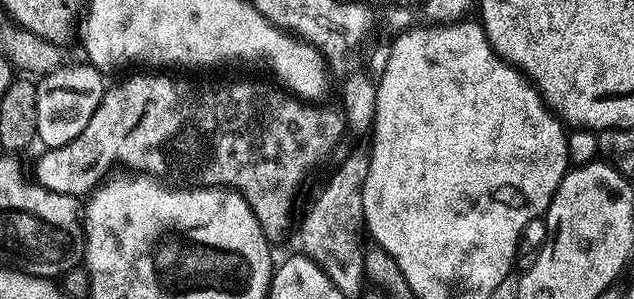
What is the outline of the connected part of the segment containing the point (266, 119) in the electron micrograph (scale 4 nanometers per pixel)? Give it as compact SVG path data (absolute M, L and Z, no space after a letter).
M135 74L139 76L131 76L128 80L120 82L116 88L108 87L104 91L101 102L97 106L97 110L93 110L93 118L89 118L89 123L85 125L85 130L81 130L81 134L77 134L77 138L73 138L73 142L69 142L65 146L57 146L56 148L46 149L42 154L43 157L35 164L34 179L43 188L49 189L57 194L69 194L76 198L86 197L95 191L100 182L112 171L111 166L121 160L125 164L129 164L130 169L140 170L147 174L156 174L163 176L168 172L171 176L184 176L184 181L198 182L203 186L228 186L236 191L242 192L243 197L249 202L251 209L254 210L256 218L263 226L263 233L267 236L268 241L276 242L287 232L287 227L291 224L291 211L295 208L295 195L299 192L299 187L303 184L303 179L310 174L315 168L315 163L319 158L345 133L345 121L342 111L331 108L319 108L315 102L292 102L290 99L283 100L278 104L275 100L259 100L259 88L251 80L239 80L236 84L219 84L216 88L202 88L199 84L190 84L187 80L174 80L171 74Z

